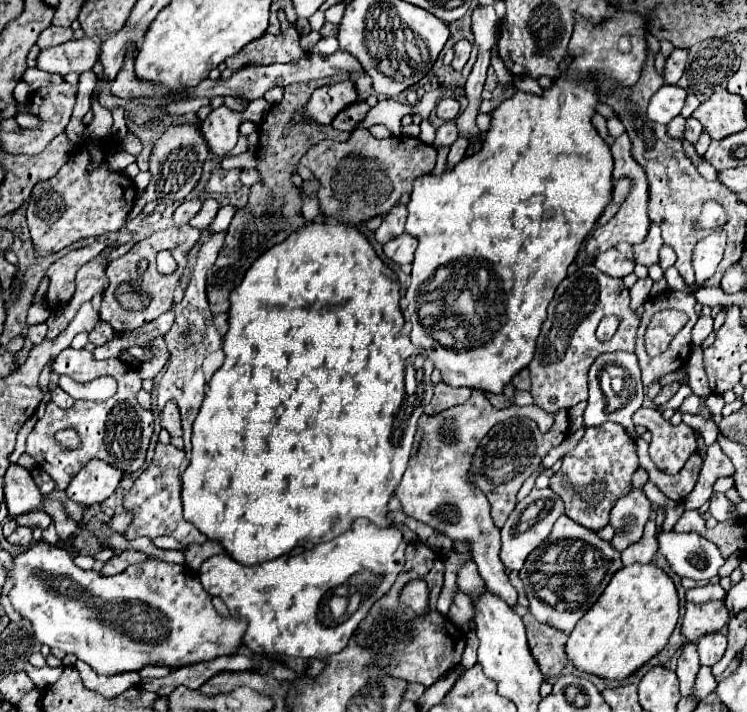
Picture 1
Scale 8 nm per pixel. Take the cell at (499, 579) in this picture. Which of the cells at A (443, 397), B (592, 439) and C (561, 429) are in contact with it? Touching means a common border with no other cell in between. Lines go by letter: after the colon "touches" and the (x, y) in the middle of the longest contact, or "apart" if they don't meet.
A: touches (450, 407)
B: apart
C: touches (478, 446)

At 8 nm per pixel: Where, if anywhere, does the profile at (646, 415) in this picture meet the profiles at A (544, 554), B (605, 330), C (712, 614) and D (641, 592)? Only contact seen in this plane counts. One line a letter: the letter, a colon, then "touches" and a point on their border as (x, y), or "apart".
A: apart
B: apart
C: apart
D: apart

